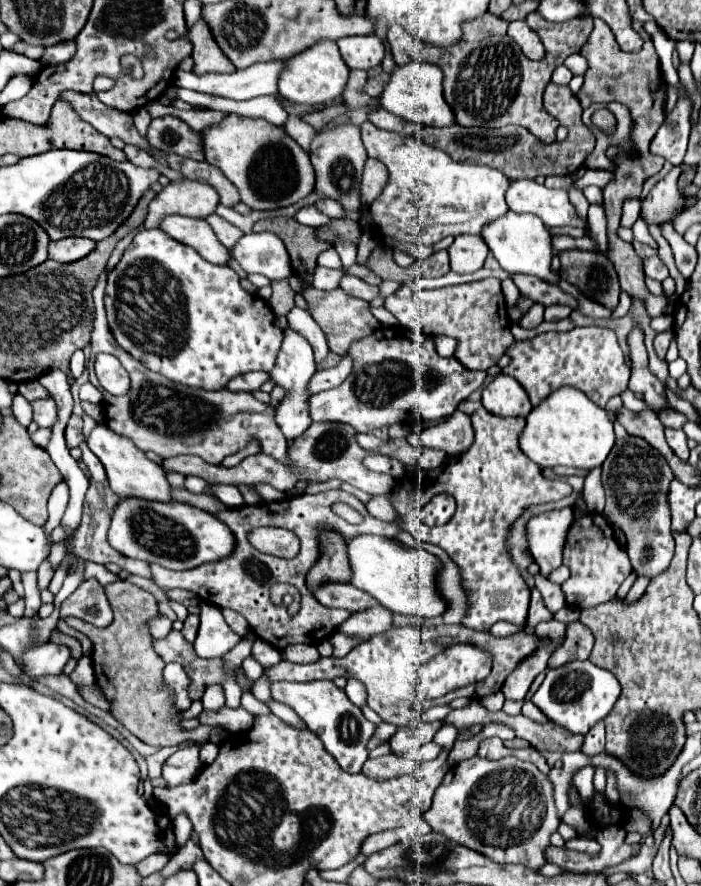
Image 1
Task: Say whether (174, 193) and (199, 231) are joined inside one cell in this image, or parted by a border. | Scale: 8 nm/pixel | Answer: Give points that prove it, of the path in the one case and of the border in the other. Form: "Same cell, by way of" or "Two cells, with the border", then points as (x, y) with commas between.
Two cells, with the border (159, 228), (161, 220), (165, 218), (165, 216), (170, 215), (181, 215), (188, 216), (189, 218), (205, 219)

